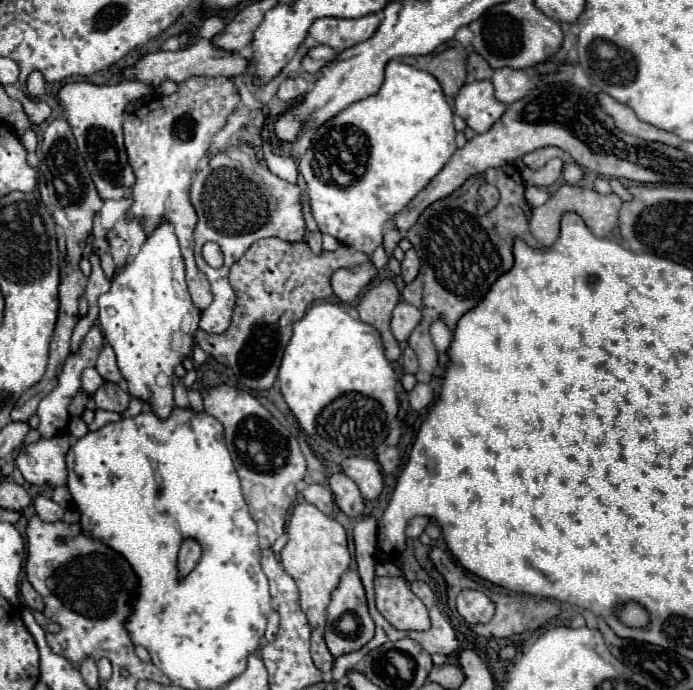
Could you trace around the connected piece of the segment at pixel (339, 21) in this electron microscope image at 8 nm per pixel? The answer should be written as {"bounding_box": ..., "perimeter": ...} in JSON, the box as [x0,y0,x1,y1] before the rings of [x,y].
{"bounding_box":[309,14,381,52],"perimeter":[[[367,14],[363,18],[345,20],[345,18],[319,18],[309,28],[309,36],[313,36],[319,44],[333,46],[343,52],[375,34],[381,24],[379,14]]]}

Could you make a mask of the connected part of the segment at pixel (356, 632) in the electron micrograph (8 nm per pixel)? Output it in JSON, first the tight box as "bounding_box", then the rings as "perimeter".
{"bounding_box":[325,570,375,658],"perimeter":[[[349,570],[341,576],[339,588],[331,594],[331,604],[327,608],[327,630],[325,630],[325,642],[333,654],[333,658],[339,658],[343,654],[351,654],[361,650],[371,638],[375,636],[375,624],[367,610],[365,590],[361,584],[361,578],[357,572]]]}

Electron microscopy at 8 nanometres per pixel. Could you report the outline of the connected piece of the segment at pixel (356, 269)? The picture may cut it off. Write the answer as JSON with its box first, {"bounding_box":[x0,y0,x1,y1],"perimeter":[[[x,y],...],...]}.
{"bounding_box":[333,260,379,304],"perimeter":[[[371,260],[359,264],[359,266],[353,266],[353,268],[337,270],[337,274],[333,274],[333,290],[341,298],[341,302],[349,304],[365,290],[365,286],[373,278],[377,278],[377,274],[379,272]]]}

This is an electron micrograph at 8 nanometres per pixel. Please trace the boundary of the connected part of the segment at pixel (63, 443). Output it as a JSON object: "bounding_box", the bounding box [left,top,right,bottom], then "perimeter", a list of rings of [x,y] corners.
{"bounding_box":[17,434,69,488],"perimeter":[[[59,434],[57,438],[39,440],[35,444],[23,446],[17,456],[17,468],[29,484],[49,484],[53,488],[67,484],[67,464],[65,454],[69,450],[69,434]]]}

